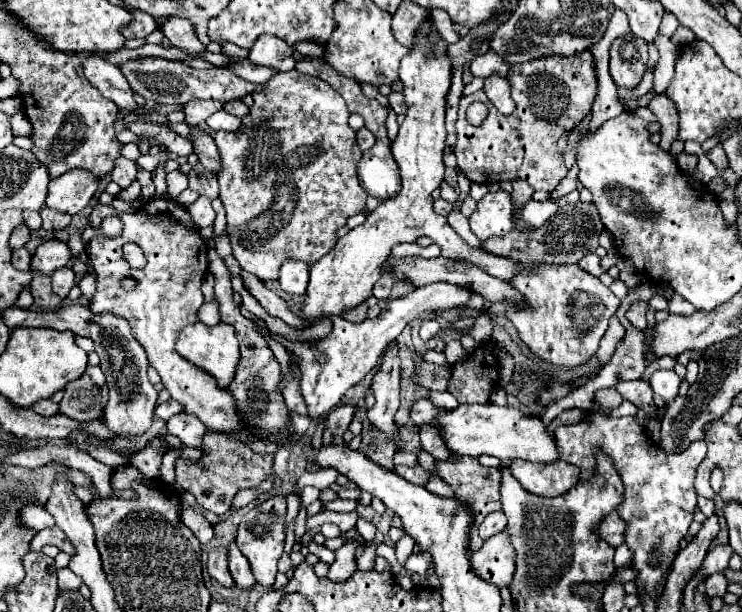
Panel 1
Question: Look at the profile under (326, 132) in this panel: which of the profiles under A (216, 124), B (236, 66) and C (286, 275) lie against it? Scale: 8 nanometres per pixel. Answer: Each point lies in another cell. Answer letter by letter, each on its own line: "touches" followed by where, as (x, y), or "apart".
A: touches (229, 131)
B: touches (268, 80)
C: touches (293, 259)

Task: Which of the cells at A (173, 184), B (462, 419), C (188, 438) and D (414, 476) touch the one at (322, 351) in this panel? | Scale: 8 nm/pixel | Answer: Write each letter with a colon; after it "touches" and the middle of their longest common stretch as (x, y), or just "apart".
A: apart
B: apart
C: apart
D: apart

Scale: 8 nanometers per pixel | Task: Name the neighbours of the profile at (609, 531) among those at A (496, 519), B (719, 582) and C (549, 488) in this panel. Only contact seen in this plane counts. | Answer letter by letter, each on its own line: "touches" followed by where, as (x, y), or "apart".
A: apart
B: apart
C: apart

